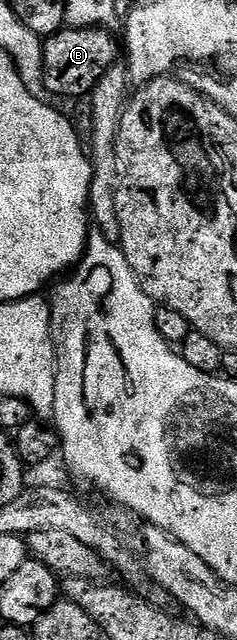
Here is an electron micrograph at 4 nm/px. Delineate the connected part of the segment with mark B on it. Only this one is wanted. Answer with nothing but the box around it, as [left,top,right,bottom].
[42,26,120,99]

